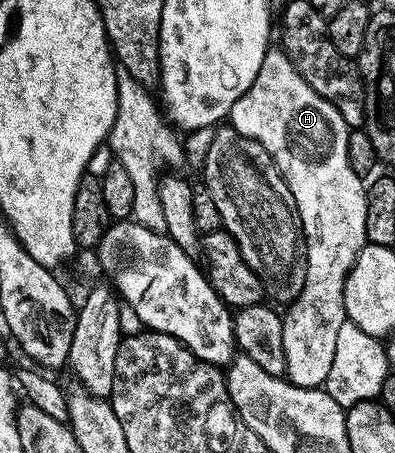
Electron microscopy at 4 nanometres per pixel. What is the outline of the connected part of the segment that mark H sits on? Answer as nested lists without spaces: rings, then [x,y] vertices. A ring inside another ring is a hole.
[[[272,46],[268,48],[265,58],[261,62],[261,70],[257,70],[257,81],[253,86],[249,86],[249,90],[245,90],[245,94],[241,94],[241,98],[237,98],[237,102],[233,102],[229,113],[230,127],[236,128],[238,132],[245,138],[253,138],[257,142],[261,142],[261,146],[265,146],[265,150],[273,158],[273,162],[281,170],[281,174],[285,178],[285,182],[289,186],[289,190],[295,199],[295,205],[299,211],[299,217],[303,223],[303,237],[307,240],[307,273],[305,274],[305,286],[301,286],[301,294],[294,300],[292,304],[282,313],[283,318],[283,337],[285,338],[285,362],[287,370],[286,379],[297,386],[305,386],[306,388],[317,388],[323,386],[326,382],[326,376],[329,374],[330,367],[333,366],[334,350],[337,345],[337,334],[340,333],[341,324],[348,321],[345,310],[345,282],[350,270],[354,265],[363,245],[367,243],[367,235],[365,234],[365,206],[367,205],[367,189],[365,187],[364,177],[358,176],[353,170],[353,166],[349,166],[349,142],[347,141],[347,133],[349,131],[345,118],[341,118],[341,114],[337,110],[337,106],[333,106],[333,102],[329,102],[325,98],[321,98],[321,94],[317,94],[317,90],[313,90],[313,86],[309,86],[309,82],[300,79],[299,70],[295,67],[294,60],[282,47]]]

